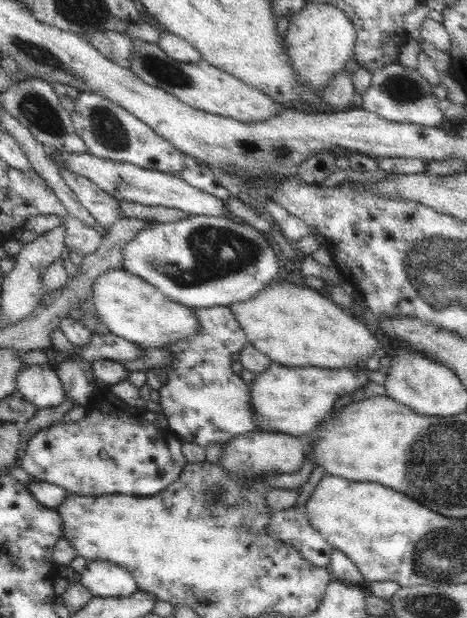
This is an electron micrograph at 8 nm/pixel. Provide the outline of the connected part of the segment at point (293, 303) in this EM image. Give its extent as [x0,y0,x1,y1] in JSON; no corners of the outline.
[228,277,382,368]

